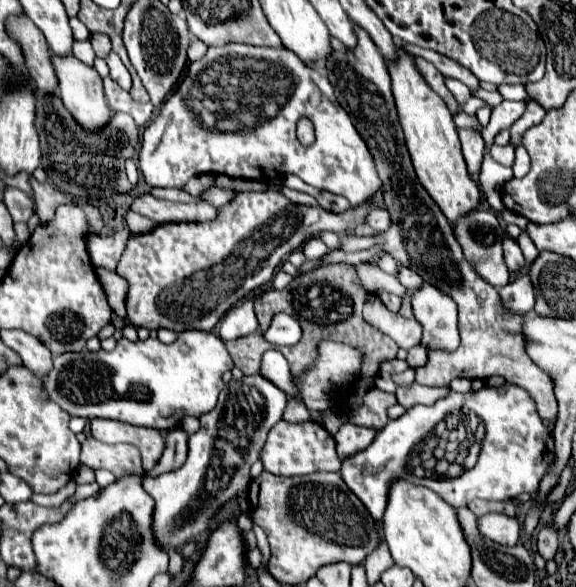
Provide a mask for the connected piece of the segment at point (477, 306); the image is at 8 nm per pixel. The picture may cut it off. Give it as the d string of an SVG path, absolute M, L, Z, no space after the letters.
M354 25L354 33L358 37L354 49L348 49L348 53L332 53L326 59L326 77L334 87L338 103L346 109L354 121L354 127L374 155L376 169L384 181L386 209L392 215L392 227L378 237L366 237L364 249L380 243L398 263L416 271L426 283L442 289L458 305L458 329L462 337L460 347L454 353L428 351L428 363L416 369L416 381L428 387L448 387L456 377L488 379L490 375L502 375L506 381L524 387L534 397L540 417L546 423L552 423L558 415L554 381L550 381L550 377L546 377L546 373L542 373L542 369L538 369L538 365L526 357L526 341L522 341L522 317L506 313L500 307L498 291L474 271L470 261L464 259L450 221L416 179L408 149L404 145L402 127L396 117L386 61L378 53L374 41L366 37L364 29Z

